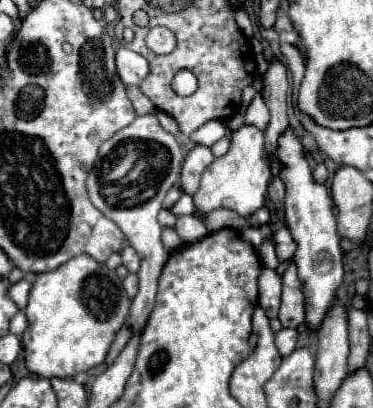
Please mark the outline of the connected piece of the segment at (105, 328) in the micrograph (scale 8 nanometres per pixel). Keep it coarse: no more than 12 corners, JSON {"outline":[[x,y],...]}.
{"outline":[[79,254],[37,274],[25,308],[27,370],[99,366],[131,298]]}

